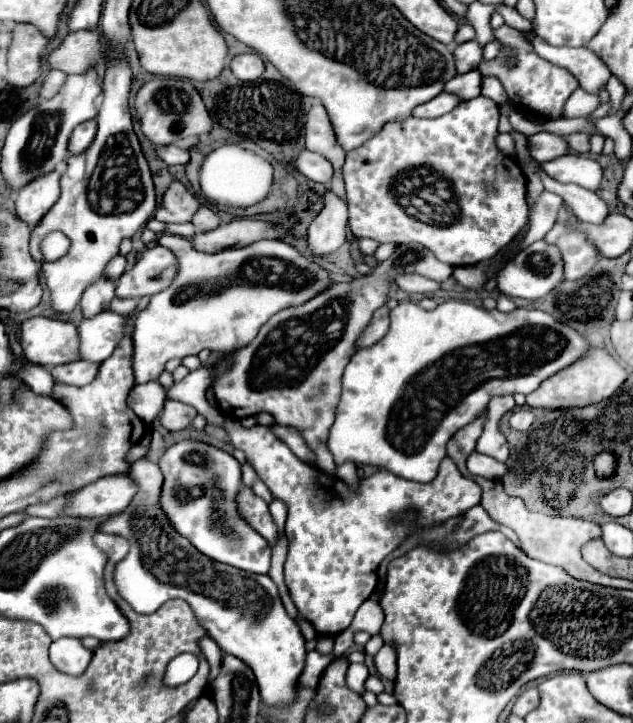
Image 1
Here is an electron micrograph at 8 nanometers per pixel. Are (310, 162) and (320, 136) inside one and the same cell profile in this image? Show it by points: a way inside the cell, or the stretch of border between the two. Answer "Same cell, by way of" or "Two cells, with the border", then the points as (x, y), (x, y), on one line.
Two cells, with the border (306, 149), (311, 150), (311, 152), (322, 154), (334, 166), (334, 174), (332, 180), (327, 185)

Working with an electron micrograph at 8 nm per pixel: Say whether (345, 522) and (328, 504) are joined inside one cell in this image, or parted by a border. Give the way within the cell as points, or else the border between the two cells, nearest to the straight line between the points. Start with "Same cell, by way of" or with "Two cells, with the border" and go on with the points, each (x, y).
Same cell, by way of (337, 515)

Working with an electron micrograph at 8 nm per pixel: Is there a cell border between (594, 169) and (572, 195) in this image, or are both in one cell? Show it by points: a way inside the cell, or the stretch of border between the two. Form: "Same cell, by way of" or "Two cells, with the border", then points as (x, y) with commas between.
Two cells, with the border (539, 168), (543, 169), (553, 180), (558, 180), (565, 184), (576, 184), (587, 190), (596, 191)

